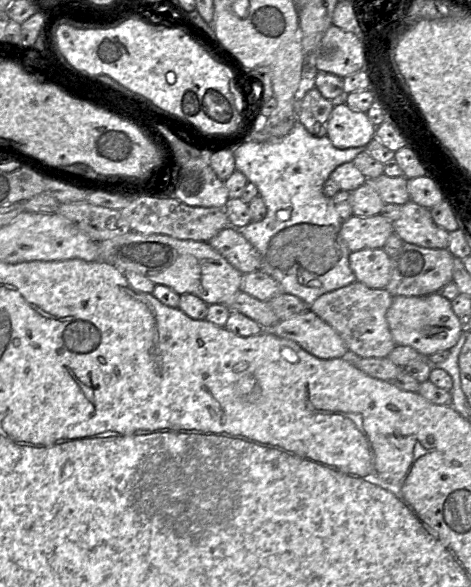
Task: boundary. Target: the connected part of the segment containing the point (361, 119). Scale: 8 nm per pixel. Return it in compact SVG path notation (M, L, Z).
M343 100L333 103L326 136L334 147L345 150L367 146L375 137L376 130L367 114L351 109Z

